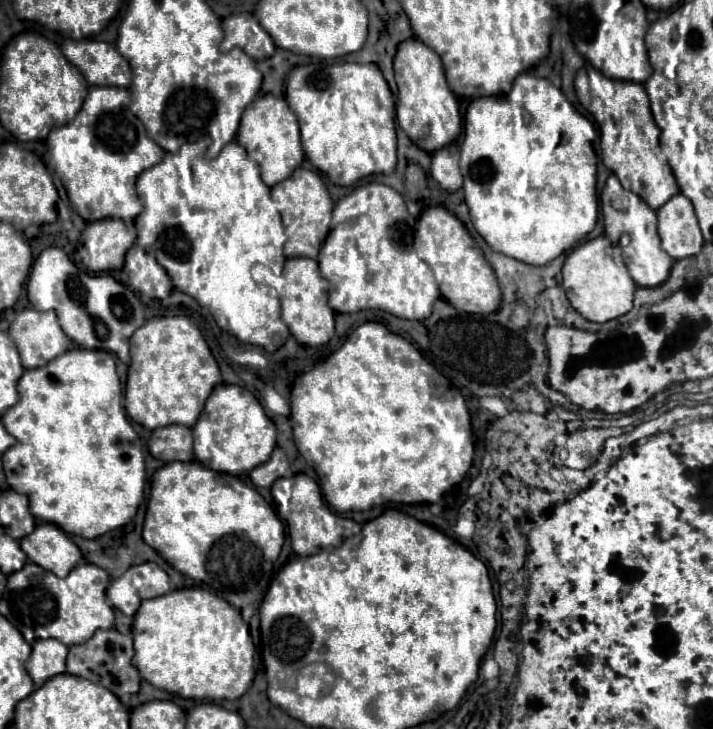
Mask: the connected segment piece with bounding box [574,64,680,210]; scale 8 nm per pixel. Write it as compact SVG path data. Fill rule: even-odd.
M586 64L576 74L576 94L580 104L594 116L600 128L600 148L604 166L618 176L624 188L642 196L652 210L658 210L670 196L678 194L676 176L660 144L660 128L654 124L644 84L612 80Z

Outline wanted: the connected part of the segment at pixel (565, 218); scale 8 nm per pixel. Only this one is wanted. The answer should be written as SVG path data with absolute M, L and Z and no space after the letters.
M522 72L522 74L516 76L514 86L508 94L482 96L482 98L472 100L472 104L466 110L466 118L464 118L464 142L460 146L460 172L464 176L464 198L466 198L466 204L468 204L468 210L470 210L472 224L474 224L476 232L486 240L486 244L492 250L502 252L510 258L522 260L526 264L542 266L542 264L548 264L550 260L554 260L556 256L560 256L562 252L574 248L596 226L599 201L596 193L597 165L593 141L597 136L598 132L594 123L588 120L586 116L582 116L550 80L536 78L528 72Z

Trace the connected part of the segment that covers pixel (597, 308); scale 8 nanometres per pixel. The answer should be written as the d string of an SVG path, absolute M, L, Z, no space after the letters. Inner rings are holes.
M606 236L586 240L580 246L576 246L564 260L562 278L564 278L562 284L566 288L566 296L568 296L570 304L586 320L608 322L612 318L624 316L632 308L632 296L634 296L636 284L630 278L624 262L622 262L620 246L612 244Z

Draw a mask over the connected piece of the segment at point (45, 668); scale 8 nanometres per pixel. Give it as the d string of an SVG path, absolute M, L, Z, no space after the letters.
M36 640L32 654L26 660L26 672L34 680L34 688L40 688L48 678L66 672L68 646L60 640Z

